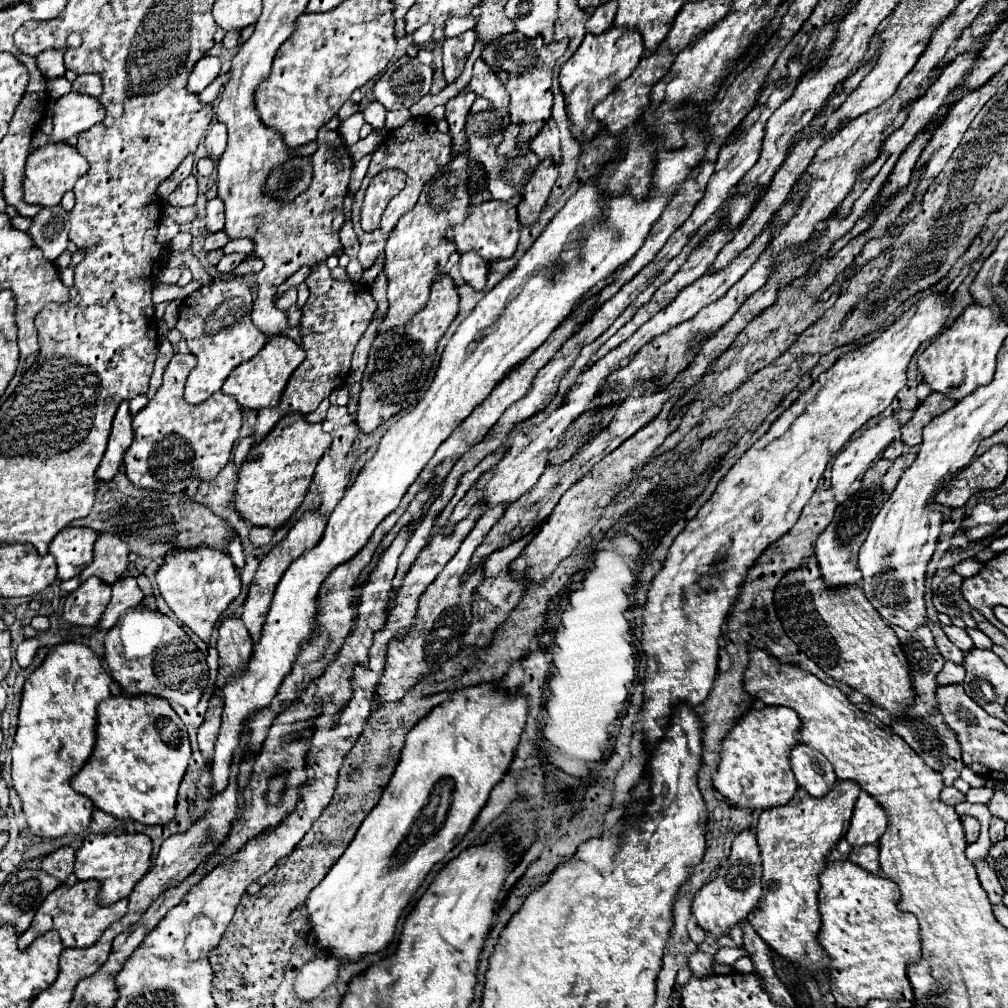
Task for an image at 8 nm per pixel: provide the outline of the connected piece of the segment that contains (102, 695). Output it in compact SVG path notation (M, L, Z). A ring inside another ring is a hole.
M77 642L51 648L45 662L35 672L31 672L25 682L19 726L13 742L13 786L21 798L31 834L39 838L61 838L65 834L79 834L89 828L93 802L71 788L71 778L81 770L93 752L97 704L111 696L109 684L111 676L103 674L101 660L93 654L91 648Z

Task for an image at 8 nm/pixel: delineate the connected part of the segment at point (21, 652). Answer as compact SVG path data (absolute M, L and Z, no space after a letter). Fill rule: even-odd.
M29 638L29 640L25 640L17 646L16 660L19 660L19 664L23 668L27 668L31 664L31 660L35 656L35 650L37 650L37 638Z

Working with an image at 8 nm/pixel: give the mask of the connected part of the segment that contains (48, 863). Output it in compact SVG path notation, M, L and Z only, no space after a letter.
M61 846L49 856L45 856L45 860L41 862L41 868L47 874L55 876L57 880L65 882L65 878L73 872L73 864L75 864L75 850L71 846Z

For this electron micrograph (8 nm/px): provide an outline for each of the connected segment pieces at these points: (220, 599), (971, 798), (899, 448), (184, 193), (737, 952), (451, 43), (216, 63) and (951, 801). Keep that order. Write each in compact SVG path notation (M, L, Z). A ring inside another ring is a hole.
M209 546L167 552L161 568L157 570L155 580L161 596L165 598L173 614L185 626L189 626L203 642L209 642L217 618L229 606L229 602L237 598L241 592L241 578L229 554Z
M983 786L983 788L971 788L967 792L967 802L981 802L981 804L989 804L993 798L993 790Z
M893 440L887 448L885 448L885 452L883 452L883 458L887 458L887 460L895 460L895 458L899 458L901 454L903 454L903 440Z
M195 176L185 178L173 192L173 206L193 206L197 202L197 180Z
M721 948L715 954L715 962L725 962L725 964L735 964L739 958L751 958L751 954L745 948Z
M467 30L443 42L443 74L447 82L453 82L463 72L475 40L477 40L477 34L473 30Z
M203 56L195 64L195 70L189 76L189 84L187 84L189 92L193 92L193 94L203 92L219 74L221 74L221 58Z
M947 786L947 788L943 788L943 792L941 792L941 800L943 800L945 804L949 804L949 806L955 806L955 804L959 804L959 802L965 800L965 794L961 794L955 786Z

